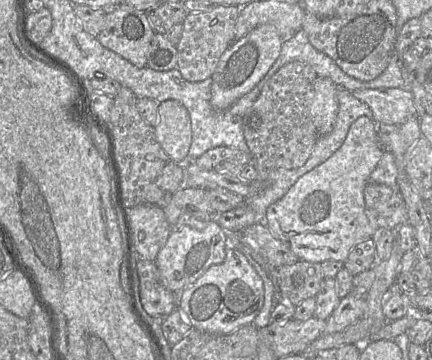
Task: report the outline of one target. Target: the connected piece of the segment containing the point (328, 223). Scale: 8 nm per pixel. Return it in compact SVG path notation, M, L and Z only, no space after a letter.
M359 117L349 128L342 146L325 162L303 175L277 202L270 205L265 225L275 237L286 242L300 261L322 263L327 260L344 262L357 244L371 239L379 228L377 213L368 210L364 188L371 181L370 175L384 154L377 133L377 124L368 117Z

